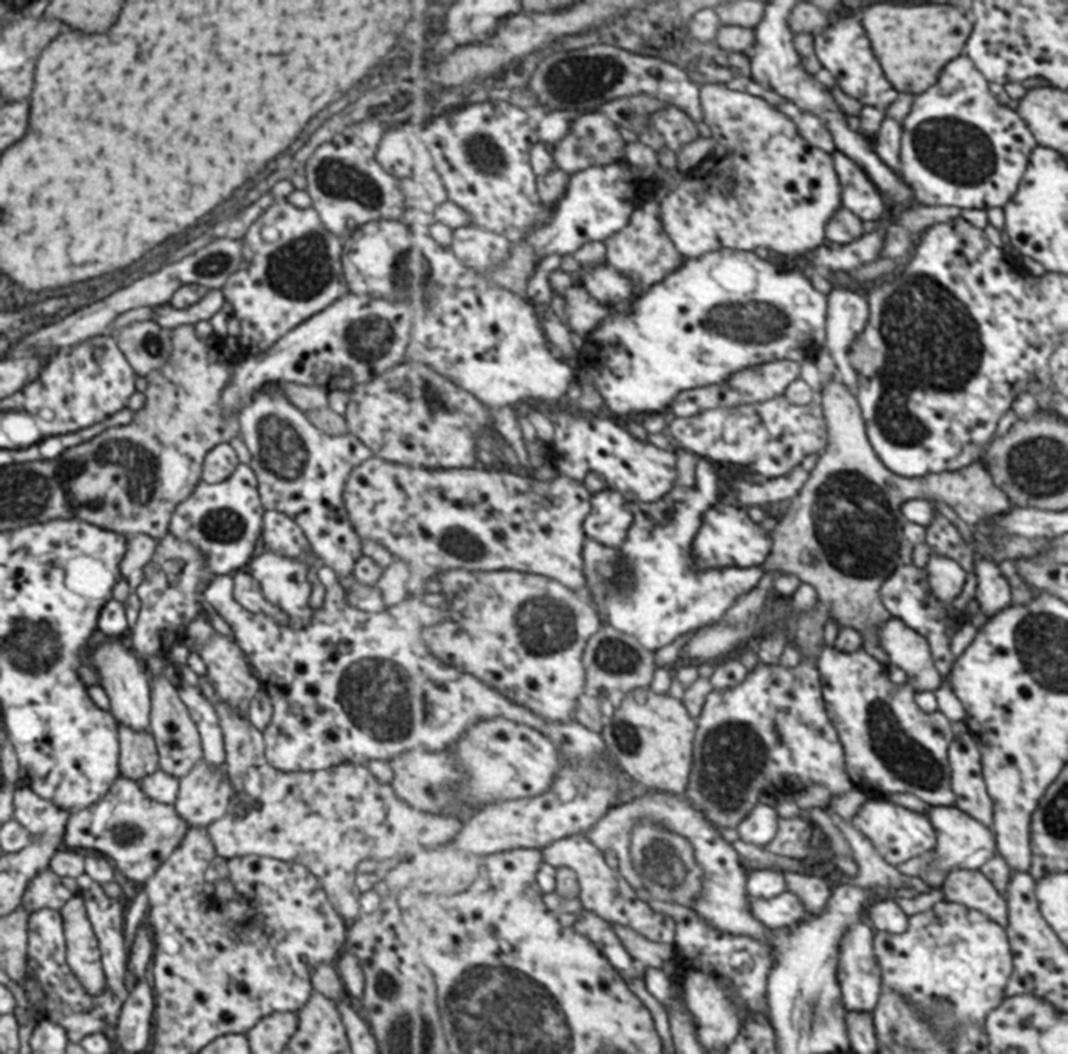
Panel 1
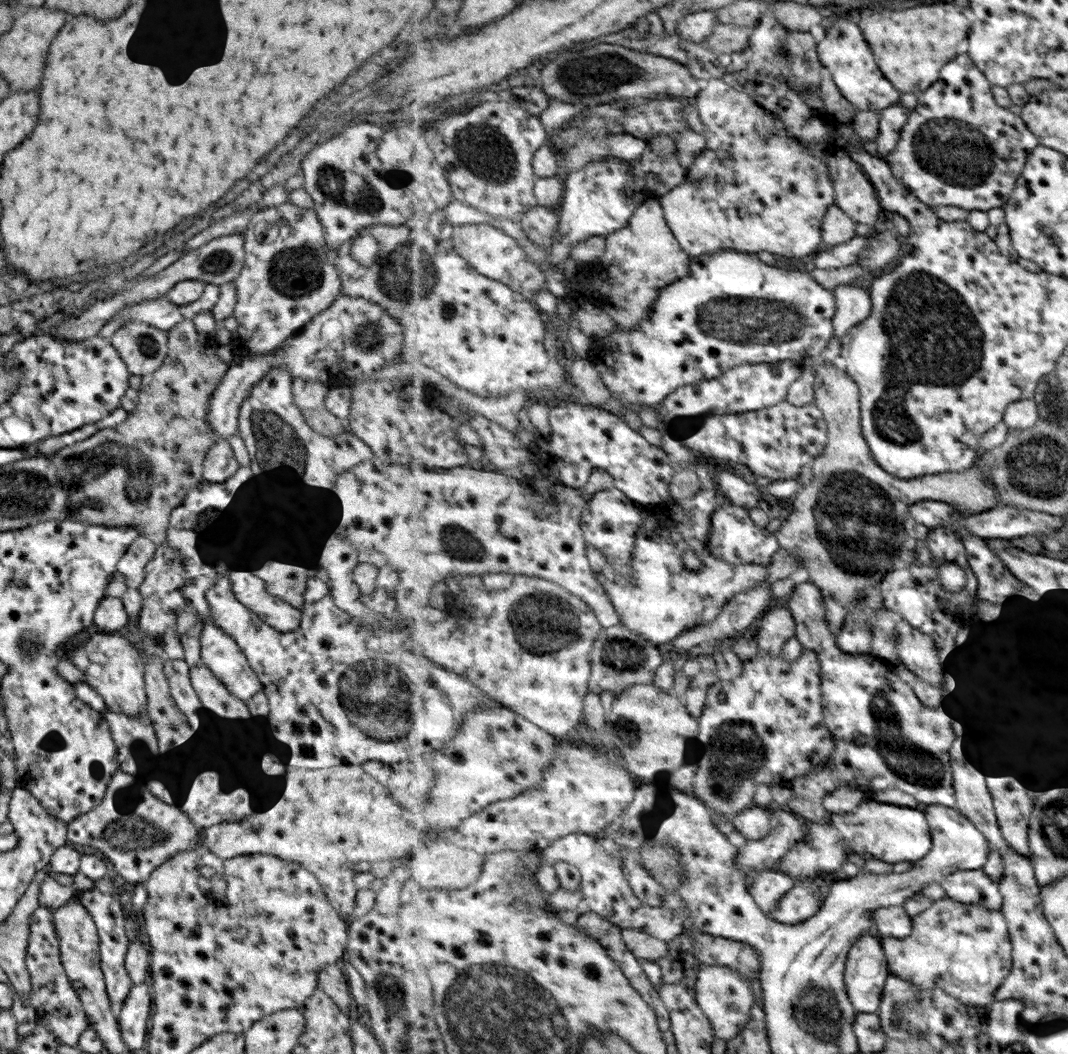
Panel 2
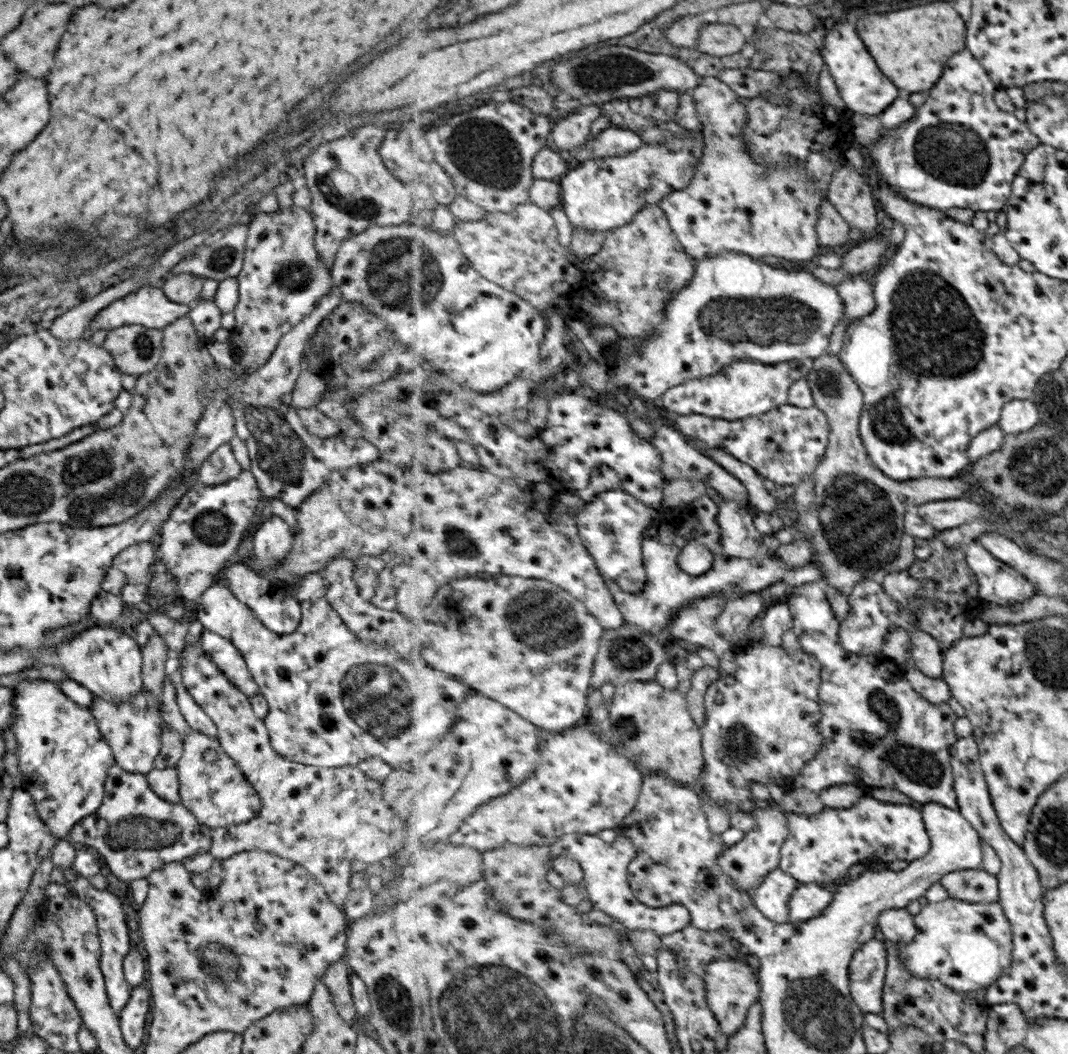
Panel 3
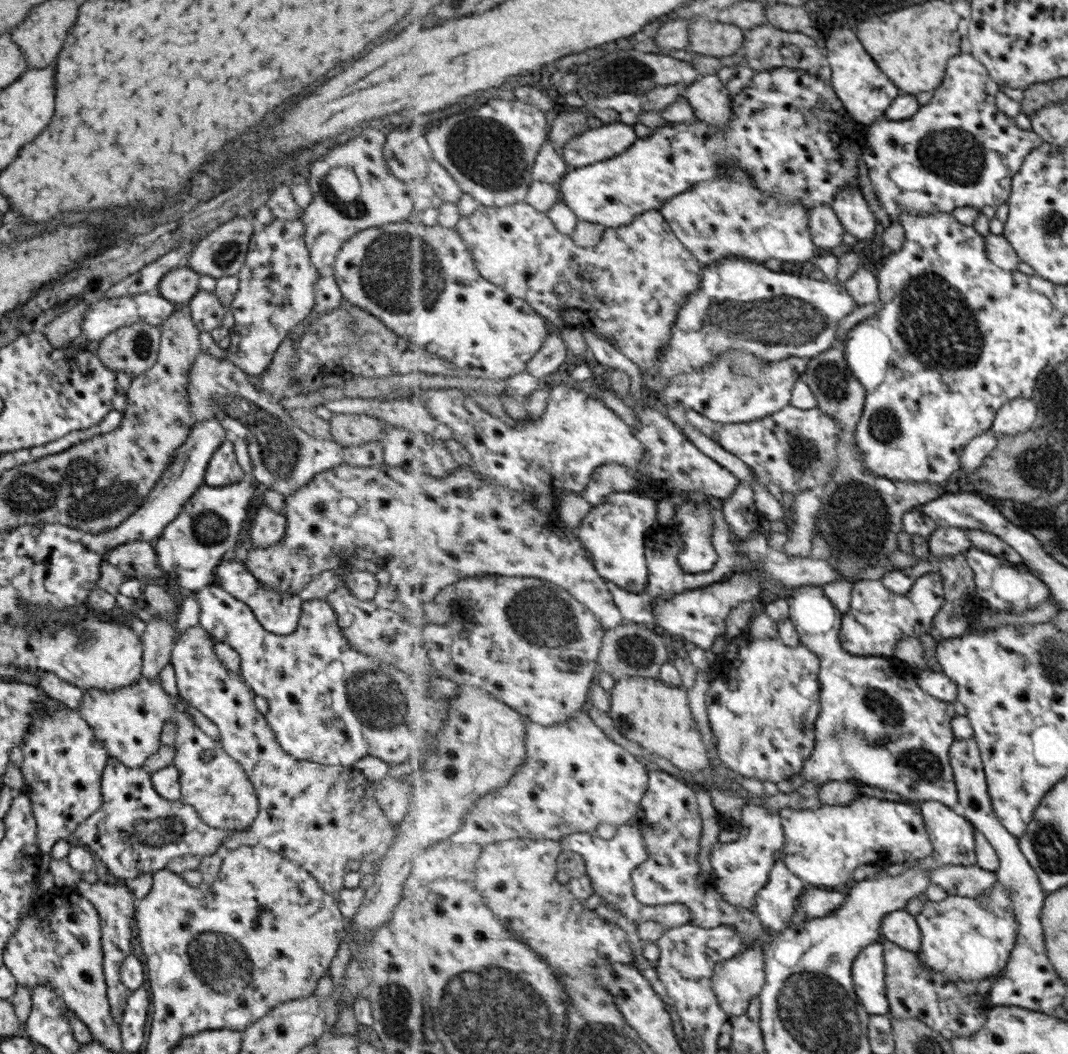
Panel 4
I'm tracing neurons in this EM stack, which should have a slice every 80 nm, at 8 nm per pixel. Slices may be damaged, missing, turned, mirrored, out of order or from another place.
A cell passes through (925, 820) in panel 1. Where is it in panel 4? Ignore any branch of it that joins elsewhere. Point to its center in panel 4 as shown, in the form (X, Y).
(824, 847)

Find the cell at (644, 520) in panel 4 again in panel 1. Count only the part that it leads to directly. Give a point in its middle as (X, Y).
(612, 517)

